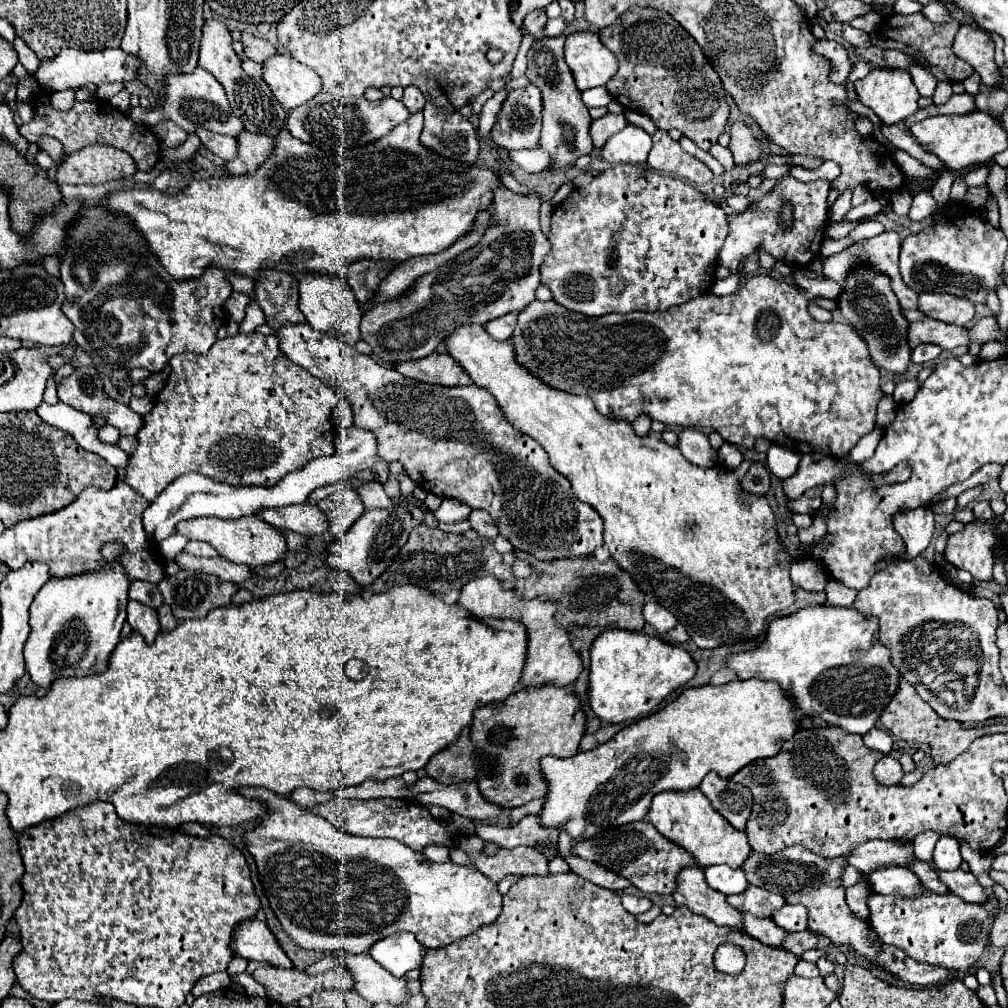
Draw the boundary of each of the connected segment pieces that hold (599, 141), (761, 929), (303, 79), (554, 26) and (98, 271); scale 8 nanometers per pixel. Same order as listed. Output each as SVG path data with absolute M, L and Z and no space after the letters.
M607 112L603 118L597 118L591 122L591 138L595 148L603 148L605 142L609 140L609 136L613 136L615 132L619 132L623 126L627 124L623 114L613 114Z
M741 912L741 922L745 924L745 932L757 940L761 940L763 944L781 948L781 942L789 936L789 932L785 932L783 928L779 928L777 924L773 924L771 918L759 918L759 916L749 916L745 912Z
M277 54L265 60L263 80L287 112L309 102L321 92L321 78L317 72L293 60L289 54Z
M549 18L547 24L545 24L545 34L547 36L557 36L563 30L565 30L565 20L561 20L561 18Z
M113 180L103 186L85 188L63 184L61 194L65 200L73 200L75 196L85 200L87 208L83 216L69 230L67 252L61 258L61 282L65 286L65 302L61 304L61 312L73 322L73 342L89 354L95 364L113 368L113 370L131 370L145 368L149 372L161 372L165 364L169 364L171 356L179 352L195 352L205 354L213 342L217 340L219 326L225 324L225 300L233 292L225 272L219 268L209 268L201 278L189 282L173 280L157 256L147 248L141 234L133 228L133 224L119 214L105 212L97 204L103 202L103 196L109 192L123 188L123 182Z

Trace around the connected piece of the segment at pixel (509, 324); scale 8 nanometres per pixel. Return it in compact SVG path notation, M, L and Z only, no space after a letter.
M505 314L489 324L485 324L485 330L491 338L503 342L503 340L509 340L511 334L513 334L513 328L515 328L515 322L517 322L517 314Z

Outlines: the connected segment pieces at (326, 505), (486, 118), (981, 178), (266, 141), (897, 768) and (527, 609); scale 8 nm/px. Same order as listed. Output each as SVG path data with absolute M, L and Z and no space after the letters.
M345 486L319 500L317 506L329 522L329 532L333 532L335 536L343 536L353 526L353 522L365 512L359 496L353 490L347 490Z
M501 90L496 92L483 106L479 114L479 138L490 139L490 132L494 126L497 114L501 106L509 94L508 90Z
M979 166L963 176L967 186L985 186L987 178L989 178L989 166Z
M239 132L237 134L237 156L223 164L223 170L229 174L247 174L255 172L261 162L271 154L273 138L263 134Z
M887 754L887 756L883 756L883 758L877 762L873 774L875 774L875 778L877 778L881 784L893 786L893 784L899 784L899 782L901 782L903 768L901 768L901 764L899 764L895 758L891 758L891 756Z
M481 576L477 580L471 580L469 584L463 586L459 604L473 612L477 618L509 618L523 622L529 630L529 656L527 664L523 670L521 684L523 686L539 686L539 684L555 684L569 688L577 676L583 672L583 660L581 656L571 648L571 636L563 626L557 624L555 614L557 614L557 602L543 602L539 598L525 598L515 594L513 588L505 588L503 582L495 576Z

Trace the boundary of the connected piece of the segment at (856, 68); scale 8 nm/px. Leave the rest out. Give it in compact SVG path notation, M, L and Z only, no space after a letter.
M859 60L859 62L853 64L853 70L851 70L851 74L849 74L849 86L851 86L851 92L855 92L855 90L853 90L853 82L859 80L859 78L863 78L869 70L871 70L871 66L869 66L869 62L865 62L865 60Z

